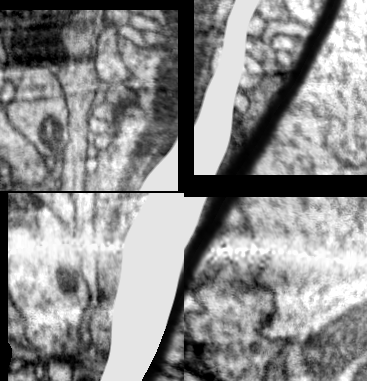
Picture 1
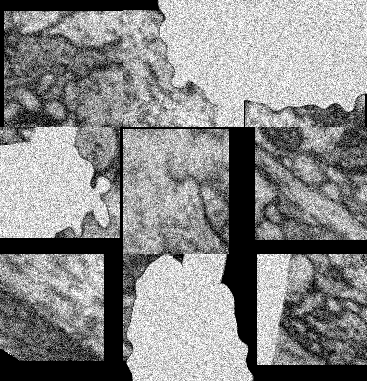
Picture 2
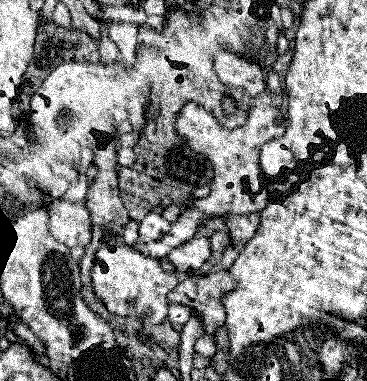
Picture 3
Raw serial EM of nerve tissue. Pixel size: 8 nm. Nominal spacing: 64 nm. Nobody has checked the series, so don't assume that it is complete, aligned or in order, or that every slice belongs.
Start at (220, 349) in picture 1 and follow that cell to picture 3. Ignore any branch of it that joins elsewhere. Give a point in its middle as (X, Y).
(205, 295)

